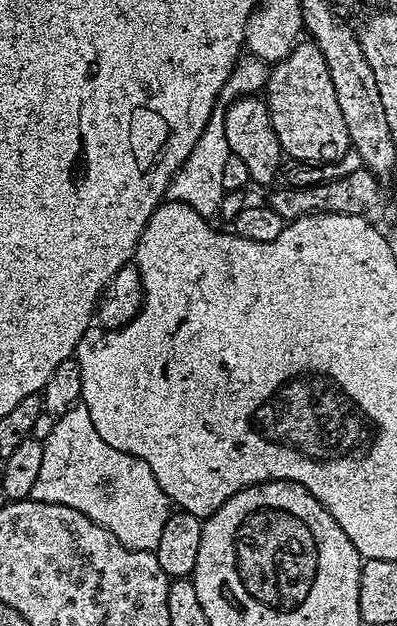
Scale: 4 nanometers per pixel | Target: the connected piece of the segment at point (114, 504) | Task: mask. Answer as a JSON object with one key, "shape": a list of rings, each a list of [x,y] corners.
{"shape":[[[79,404],[68,408],[68,412],[57,415],[55,427],[46,441],[42,442],[42,447],[44,460],[40,463],[40,476],[36,476],[36,484],[32,484],[31,498],[35,498],[37,502],[64,504],[68,508],[84,512],[84,516],[112,532],[112,536],[116,536],[116,540],[120,540],[120,544],[130,550],[157,551],[160,532],[164,532],[164,524],[172,513],[172,503],[160,484],[156,484],[156,476],[152,476],[152,468],[148,468],[144,460],[128,452],[120,452],[100,440],[100,432],[96,432],[86,406]]]}

